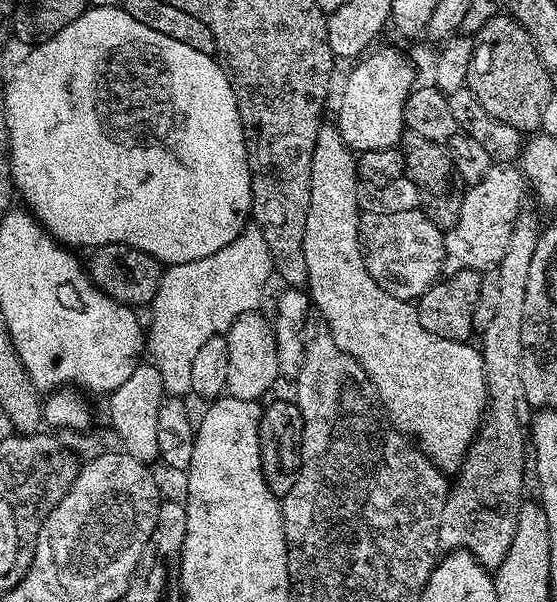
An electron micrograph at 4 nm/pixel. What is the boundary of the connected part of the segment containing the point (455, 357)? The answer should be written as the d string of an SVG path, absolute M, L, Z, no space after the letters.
M324 125L317 133L317 145L313 149L313 161L311 162L311 192L309 193L309 213L305 217L305 237L303 238L303 248L305 249L305 269L307 270L306 290L311 296L314 310L323 316L324 321L329 325L329 333L333 333L333 341L345 353L349 353L365 369L365 373L370 377L375 392L379 394L379 401L383 404L384 412L388 419L401 434L414 441L419 448L426 453L433 462L444 471L444 473L458 472L467 455L467 450L471 447L471 442L475 440L475 435L479 431L479 426L483 423L483 416L487 414L487 382L485 381L485 369L483 368L483 353L478 346L474 347L474 342L449 341L445 337L437 337L421 325L421 317L414 302L400 297L398 294L390 295L382 287L380 280L367 270L367 260L363 257L363 247L359 243L359 216L361 214L357 205L357 185L360 183L358 175L355 173L356 156L342 140L341 133L335 125Z

